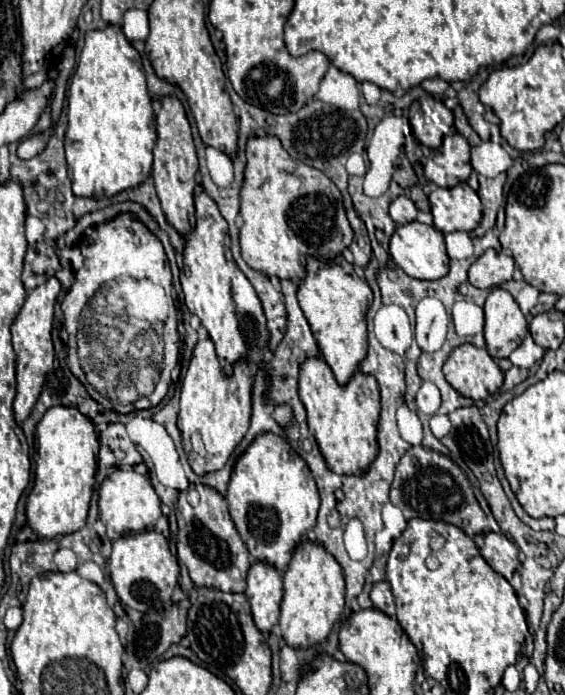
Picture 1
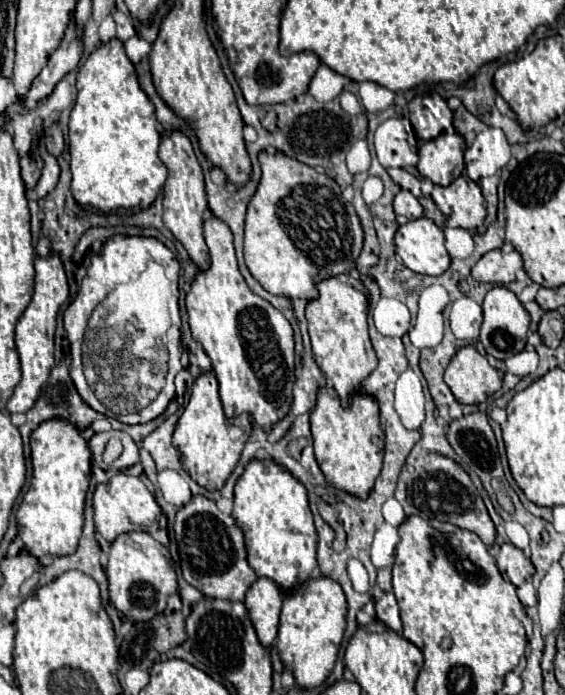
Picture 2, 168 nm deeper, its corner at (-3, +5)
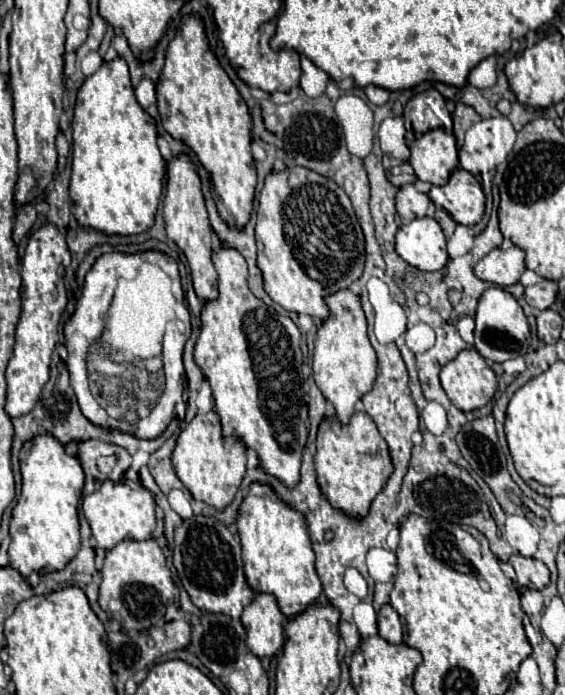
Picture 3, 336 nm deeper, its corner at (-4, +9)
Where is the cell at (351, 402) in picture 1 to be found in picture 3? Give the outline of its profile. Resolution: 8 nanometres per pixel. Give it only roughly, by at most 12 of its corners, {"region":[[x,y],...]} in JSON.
{"region":[[367,412],[321,422],[315,468],[327,500],[365,516],[393,470]]}

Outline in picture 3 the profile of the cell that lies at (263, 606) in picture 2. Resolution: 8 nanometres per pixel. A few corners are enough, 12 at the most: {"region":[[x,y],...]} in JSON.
{"region":[[273,594],[243,610],[247,646],[271,658],[283,646],[285,616]]}

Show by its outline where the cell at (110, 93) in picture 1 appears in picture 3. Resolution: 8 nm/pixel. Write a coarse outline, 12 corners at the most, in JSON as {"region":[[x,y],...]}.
{"region":[[117,56],[73,114],[73,214],[153,226],[165,160]]}

